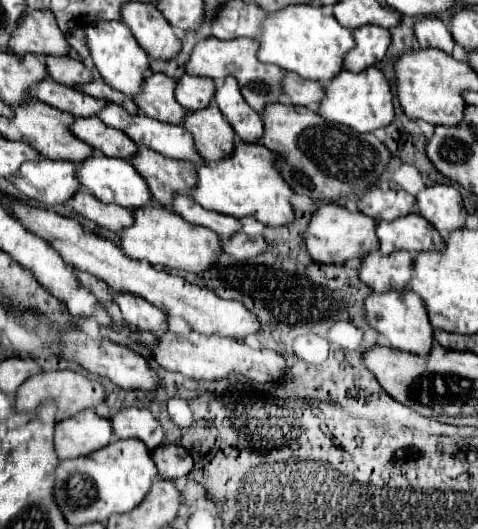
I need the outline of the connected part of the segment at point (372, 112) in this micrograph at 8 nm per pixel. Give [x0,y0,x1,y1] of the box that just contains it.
[317,67,395,133]

